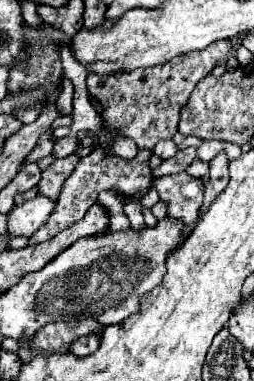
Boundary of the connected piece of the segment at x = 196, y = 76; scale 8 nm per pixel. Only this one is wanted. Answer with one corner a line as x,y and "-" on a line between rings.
221,39
205,51
177,55
169,63
161,63
161,67
145,67
145,71
109,75
105,79
101,79
101,75
87,75
89,99
111,129
133,139
139,149
153,149
161,139
171,139
175,135
181,107
187,103
191,91
215,65
225,63
231,51
233,41

